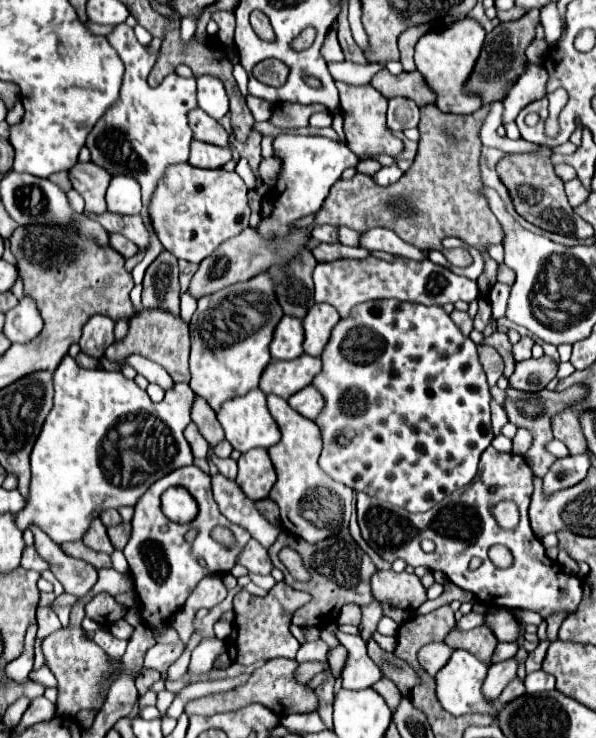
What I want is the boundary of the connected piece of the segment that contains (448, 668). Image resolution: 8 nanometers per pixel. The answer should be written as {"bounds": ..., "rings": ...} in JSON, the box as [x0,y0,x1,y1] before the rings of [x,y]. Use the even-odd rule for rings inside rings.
{"bounds":[435,650,497,720],"rings":[[[455,650],[453,656],[449,658],[449,662],[437,672],[435,680],[437,680],[437,698],[441,702],[441,706],[451,712],[453,716],[463,716],[463,714],[487,714],[493,720],[497,720],[497,706],[491,704],[485,694],[481,692],[481,686],[485,682],[489,664],[477,660],[471,652],[467,650]]]}

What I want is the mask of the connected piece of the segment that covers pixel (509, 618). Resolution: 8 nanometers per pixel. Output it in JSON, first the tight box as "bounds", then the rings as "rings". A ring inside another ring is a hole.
{"bounds":[485,608,521,642],"rings":[[[493,608],[493,612],[485,620],[489,622],[489,628],[493,628],[493,634],[499,642],[517,642],[521,626],[509,610]]]}

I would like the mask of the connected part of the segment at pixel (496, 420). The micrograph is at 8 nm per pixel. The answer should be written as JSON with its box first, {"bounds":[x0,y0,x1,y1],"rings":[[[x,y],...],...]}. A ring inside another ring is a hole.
{"bounds":[491,400,507,436],"rings":[[[491,400],[491,422],[493,422],[493,432],[495,436],[499,436],[499,430],[503,424],[507,424],[507,412],[503,408],[503,404]]]}

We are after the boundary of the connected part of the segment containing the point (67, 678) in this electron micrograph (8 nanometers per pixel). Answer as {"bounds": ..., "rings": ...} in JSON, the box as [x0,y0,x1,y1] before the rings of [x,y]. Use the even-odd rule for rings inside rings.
{"bounds":[42,604,109,718],"rings":[[[75,604],[71,612],[71,622],[67,628],[61,628],[53,632],[42,642],[42,651],[48,667],[57,680],[56,715],[75,718],[79,710],[85,708],[101,708],[97,704],[97,684],[101,682],[101,676],[105,676],[105,668],[109,668],[109,656],[83,632],[83,618],[85,618],[85,606]],[[93,650],[97,650],[97,660],[93,658]]]}

